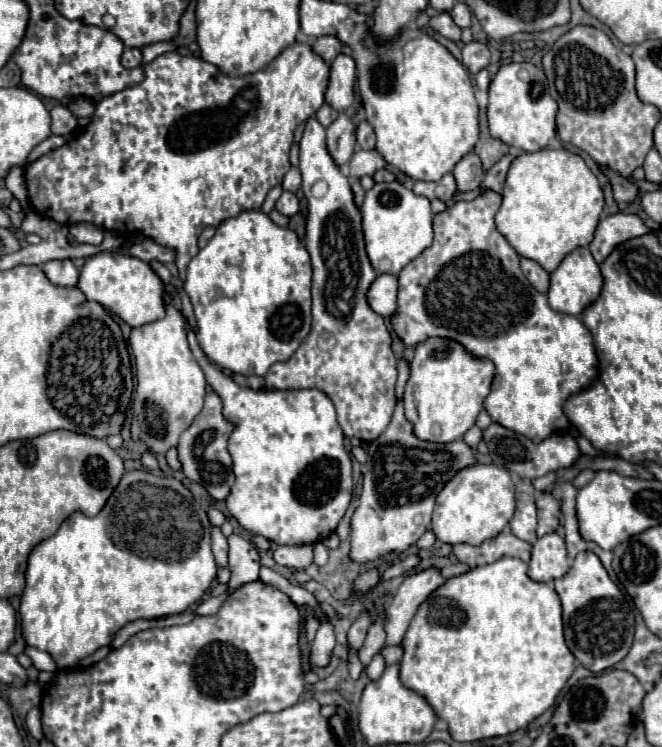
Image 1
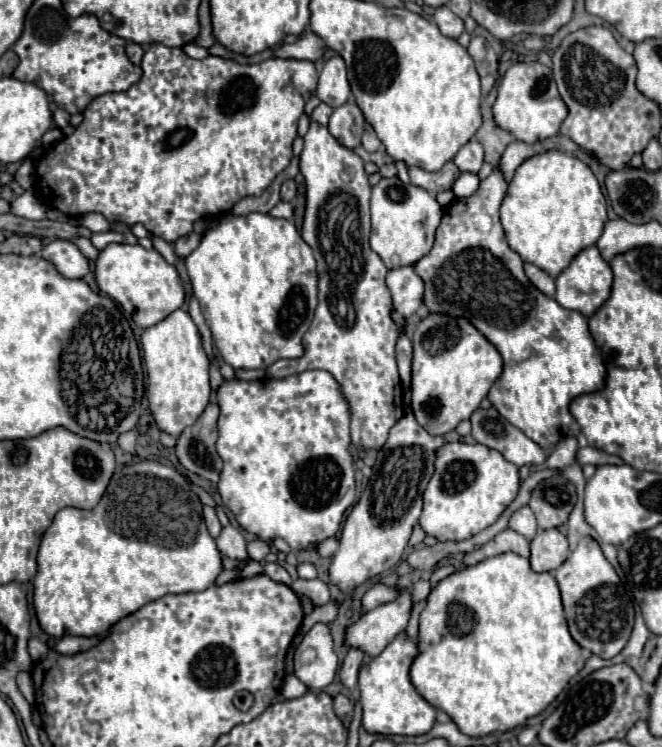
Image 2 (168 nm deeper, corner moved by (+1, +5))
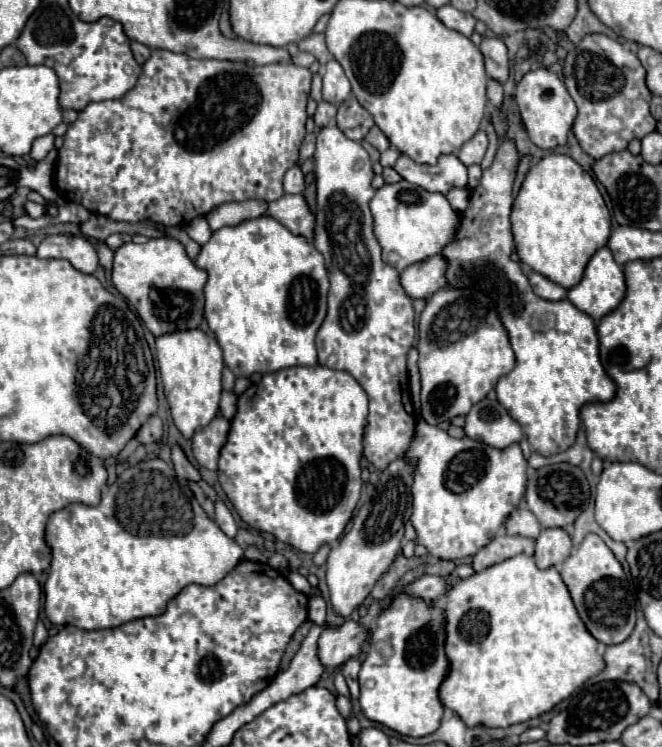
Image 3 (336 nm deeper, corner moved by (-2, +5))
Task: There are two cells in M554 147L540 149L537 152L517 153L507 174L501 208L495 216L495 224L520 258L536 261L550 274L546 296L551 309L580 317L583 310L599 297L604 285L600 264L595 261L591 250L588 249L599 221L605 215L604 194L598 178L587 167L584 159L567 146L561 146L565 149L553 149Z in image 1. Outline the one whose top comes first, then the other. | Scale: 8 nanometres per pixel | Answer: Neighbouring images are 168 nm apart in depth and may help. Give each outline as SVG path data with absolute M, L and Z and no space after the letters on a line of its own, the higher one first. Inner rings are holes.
M551 146L545 149L540 149L537 152L519 152L516 159L513 161L511 168L507 174L506 182L502 192L502 203L499 212L495 216L495 224L497 230L501 232L503 237L507 239L509 245L517 251L520 258L531 259L542 265L543 269L547 270L547 273L551 274L557 267L559 267L561 261L571 253L572 250L579 247L588 247L594 239L595 230L599 224L600 219L604 214L603 207L605 207L604 194L599 186L597 177L593 174L593 171L585 164L584 159L572 152L571 148L567 146L561 146L565 149L553 149L555 146Z
M579 247L568 253L559 267L550 274L550 284L546 296L551 309L559 313L566 313L566 315L580 317L583 310L599 297L603 285L600 264L595 261L588 247Z

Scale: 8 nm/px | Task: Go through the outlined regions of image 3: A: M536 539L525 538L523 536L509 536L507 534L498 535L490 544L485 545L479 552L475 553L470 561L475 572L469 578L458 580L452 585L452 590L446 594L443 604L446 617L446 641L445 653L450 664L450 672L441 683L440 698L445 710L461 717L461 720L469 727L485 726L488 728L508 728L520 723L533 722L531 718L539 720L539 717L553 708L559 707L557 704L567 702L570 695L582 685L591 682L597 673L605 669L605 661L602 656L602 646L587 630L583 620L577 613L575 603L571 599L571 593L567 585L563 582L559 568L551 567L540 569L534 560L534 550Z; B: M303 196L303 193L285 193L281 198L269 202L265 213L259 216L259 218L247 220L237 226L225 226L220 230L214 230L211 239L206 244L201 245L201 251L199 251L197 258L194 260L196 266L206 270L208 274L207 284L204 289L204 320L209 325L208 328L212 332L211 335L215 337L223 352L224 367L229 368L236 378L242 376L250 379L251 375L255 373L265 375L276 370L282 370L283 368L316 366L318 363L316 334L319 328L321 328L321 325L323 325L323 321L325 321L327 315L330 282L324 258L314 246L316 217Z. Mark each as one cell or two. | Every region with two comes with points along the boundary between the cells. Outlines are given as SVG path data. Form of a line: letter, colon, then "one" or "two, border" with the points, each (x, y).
A: two, border (533, 557), (524, 552), (517, 553), (481, 571), (475, 572)
B: two, border (262, 215), (276, 219), (292, 233), (302, 235), (309, 242), (313, 243)

